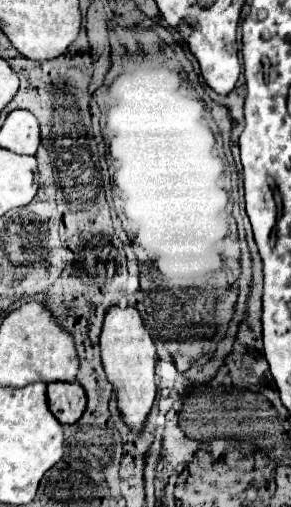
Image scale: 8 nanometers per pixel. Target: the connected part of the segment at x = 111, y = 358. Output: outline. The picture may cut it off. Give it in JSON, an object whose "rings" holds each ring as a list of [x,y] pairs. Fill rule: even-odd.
{"rings":[[[113,304],[105,310],[103,330],[99,338],[101,338],[99,346],[101,346],[103,370],[107,374],[107,380],[113,384],[117,392],[117,402],[123,420],[127,426],[131,426],[131,430],[139,432],[157,394],[157,384],[155,384],[157,354],[155,354],[153,338],[141,320],[141,312],[131,304],[127,304],[125,308]]]}

